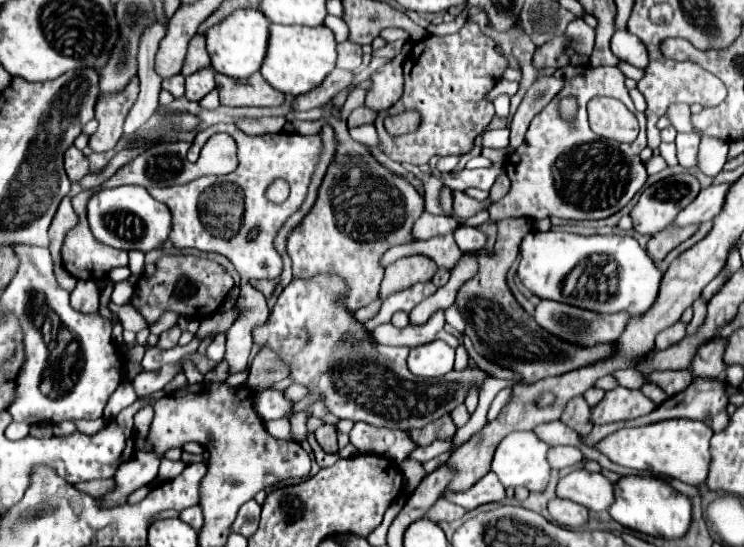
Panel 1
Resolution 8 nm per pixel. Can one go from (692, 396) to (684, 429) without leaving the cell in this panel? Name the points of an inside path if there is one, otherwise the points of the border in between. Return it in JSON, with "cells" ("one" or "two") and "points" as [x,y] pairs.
{"cells":"two","points":[[605,438],[624,428],[652,425],[667,419],[682,418],[702,421],[714,433]]}

